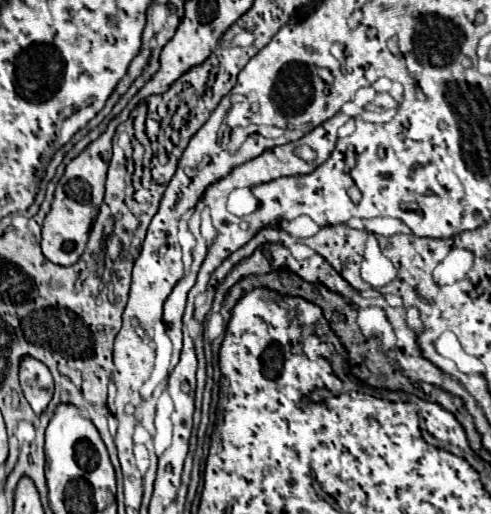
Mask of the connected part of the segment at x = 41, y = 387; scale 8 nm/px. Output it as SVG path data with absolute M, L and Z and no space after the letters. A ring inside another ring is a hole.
M24 356L20 360L19 382L24 397L33 411L40 414L54 394L54 380L44 362Z

